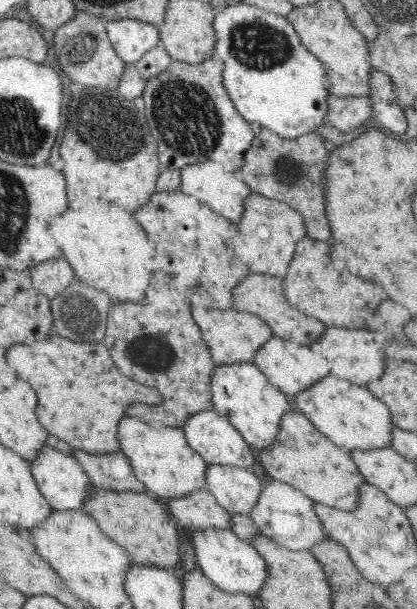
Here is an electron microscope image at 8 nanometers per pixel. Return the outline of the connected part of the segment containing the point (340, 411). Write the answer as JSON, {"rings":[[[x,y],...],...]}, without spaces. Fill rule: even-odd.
{"rings":[[[323,377],[290,399],[296,411],[305,414],[317,430],[347,452],[391,448],[391,429],[395,425],[389,407],[366,386],[343,381],[343,378]]]}

